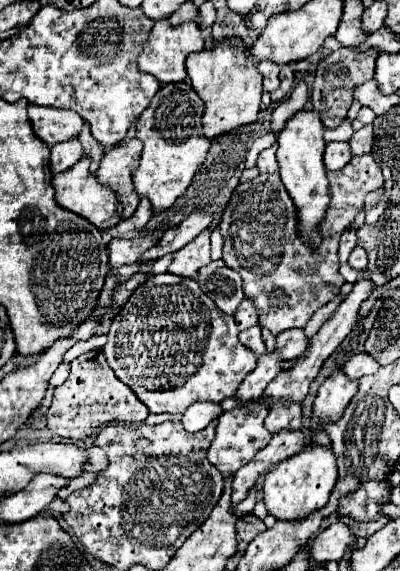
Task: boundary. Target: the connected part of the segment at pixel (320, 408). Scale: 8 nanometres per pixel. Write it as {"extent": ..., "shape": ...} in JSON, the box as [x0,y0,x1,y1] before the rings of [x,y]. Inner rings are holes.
{"extent":[312,370,358,424],"shape":[[[334,370],[318,388],[318,396],[314,400],[312,424],[338,420],[356,392],[358,392],[358,380],[350,380],[342,370]]]}

